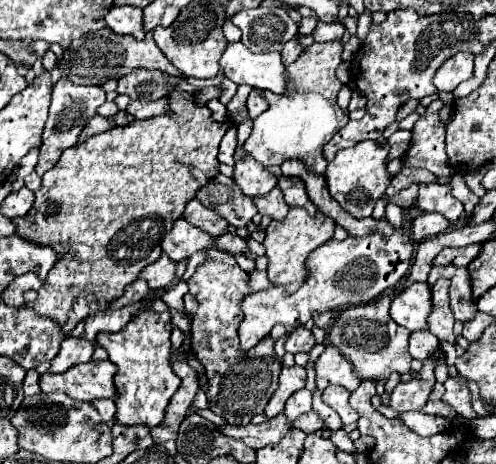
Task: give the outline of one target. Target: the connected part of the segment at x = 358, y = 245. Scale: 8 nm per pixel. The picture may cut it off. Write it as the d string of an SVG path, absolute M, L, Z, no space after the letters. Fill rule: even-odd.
M410 206L404 222L404 232L396 228L394 234L388 238L382 234L366 234L362 238L348 236L342 242L328 240L324 246L316 248L310 254L308 278L294 294L284 294L282 288L270 286L262 292L244 296L244 300L240 302L244 318L238 326L238 338L240 338L238 350L248 352L264 336L268 336L276 324L284 324L290 330L300 324L306 324L316 312L338 310L342 306L348 308L370 302L378 298L384 290L398 284L410 268L410 260L414 254L414 244L410 238L410 220L416 218L418 214L420 212L416 210L416 206Z

